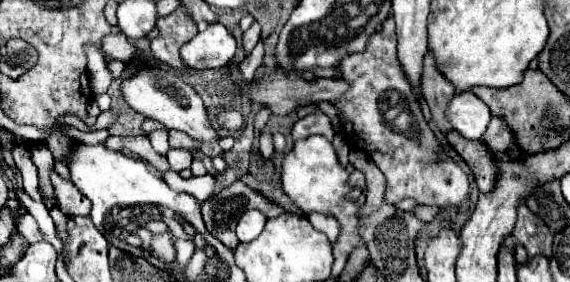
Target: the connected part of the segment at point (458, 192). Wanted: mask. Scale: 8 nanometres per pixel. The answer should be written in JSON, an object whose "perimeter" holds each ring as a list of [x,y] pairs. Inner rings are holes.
{"perimeter":[[[387,18],[379,32],[375,32],[369,42],[367,50],[363,54],[351,54],[343,58],[339,64],[341,76],[351,82],[351,88],[335,102],[335,106],[347,116],[345,126],[345,140],[351,144],[363,148],[371,160],[381,168],[381,172],[387,178],[387,202],[397,204],[403,198],[413,198],[419,204],[425,206],[457,206],[461,204],[469,194],[469,178],[467,174],[457,166],[457,162],[447,156],[441,142],[435,138],[433,130],[429,128],[421,106],[417,98],[411,92],[409,82],[405,80],[405,74],[397,60],[397,34],[395,34],[395,22],[393,18]]]}

